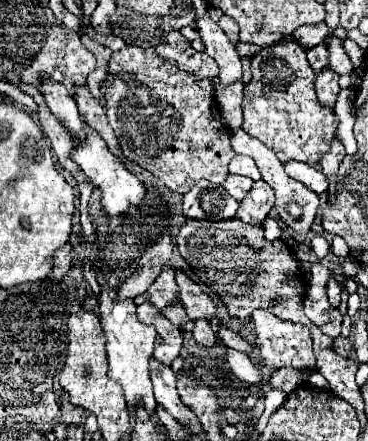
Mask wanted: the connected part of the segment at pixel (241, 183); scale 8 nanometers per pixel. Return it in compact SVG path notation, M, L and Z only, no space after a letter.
M230 174L228 178L226 178L226 182L224 182L224 188L228 190L228 194L230 196L234 196L238 202L250 192L250 188L252 188L252 178L244 178L244 176L236 176L236 174Z

